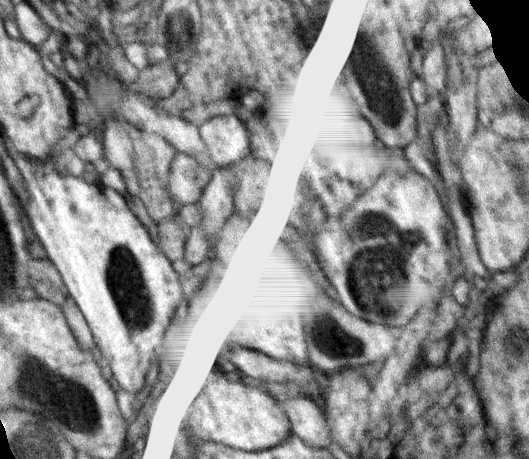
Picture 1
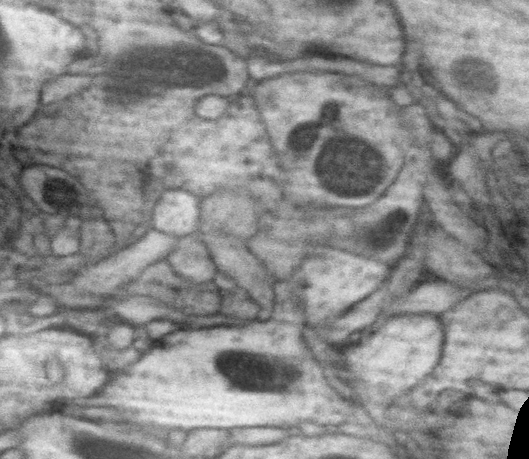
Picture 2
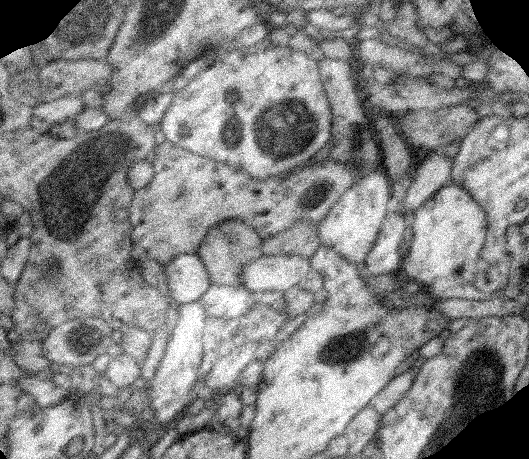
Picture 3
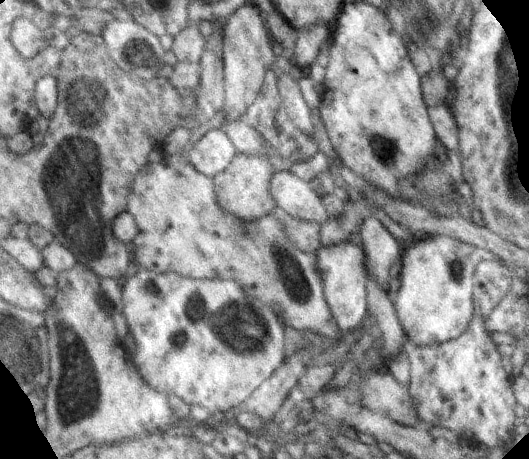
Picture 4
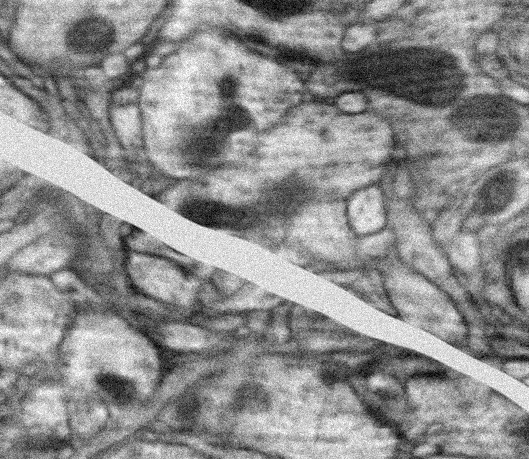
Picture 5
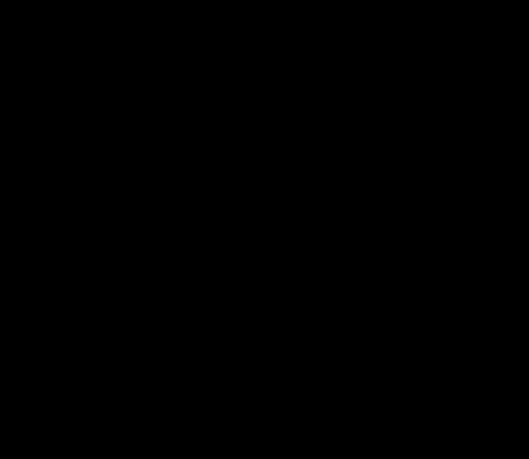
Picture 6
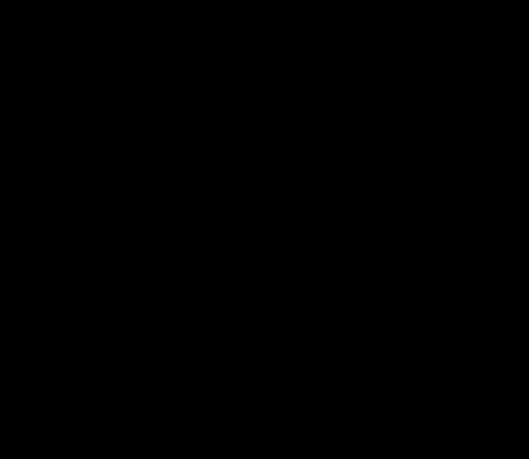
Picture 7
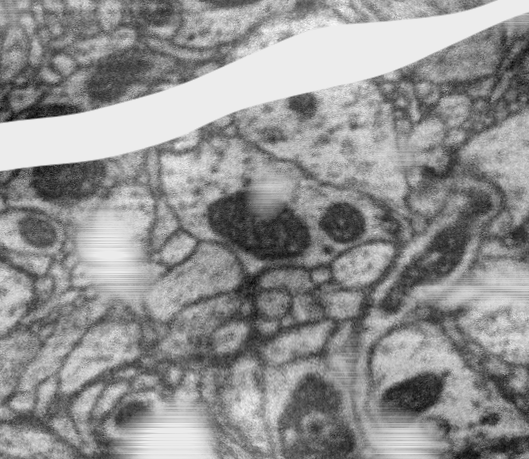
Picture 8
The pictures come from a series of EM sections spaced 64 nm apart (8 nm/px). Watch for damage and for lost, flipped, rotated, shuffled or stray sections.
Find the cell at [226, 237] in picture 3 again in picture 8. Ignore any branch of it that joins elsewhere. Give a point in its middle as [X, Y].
[210, 270]

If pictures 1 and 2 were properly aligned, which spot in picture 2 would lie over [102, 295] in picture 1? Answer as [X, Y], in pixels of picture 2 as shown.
[249, 399]

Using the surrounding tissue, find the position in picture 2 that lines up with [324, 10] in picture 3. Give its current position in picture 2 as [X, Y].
[455, 105]

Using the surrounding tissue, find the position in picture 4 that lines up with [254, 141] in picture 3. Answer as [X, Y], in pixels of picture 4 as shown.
[218, 306]

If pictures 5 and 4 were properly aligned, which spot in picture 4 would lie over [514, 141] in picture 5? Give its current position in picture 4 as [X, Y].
[92, 66]

